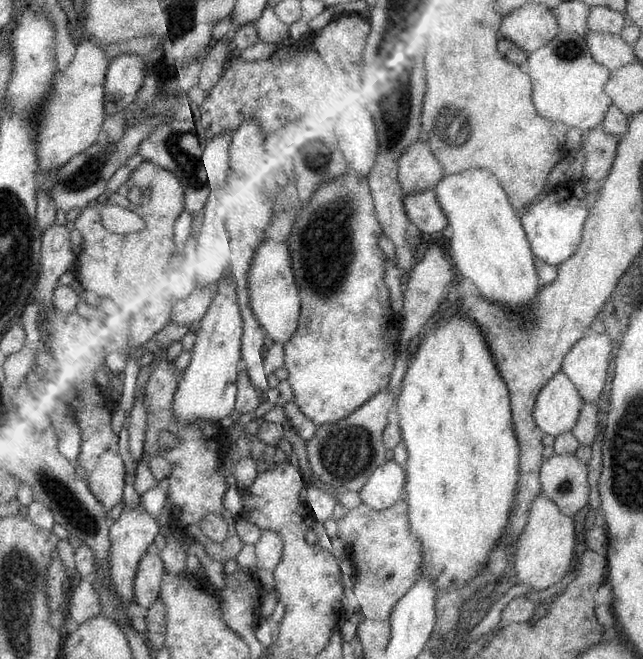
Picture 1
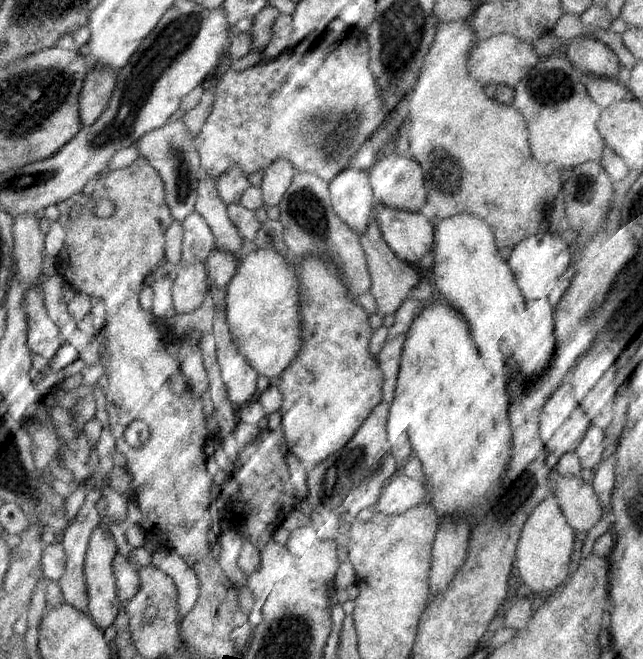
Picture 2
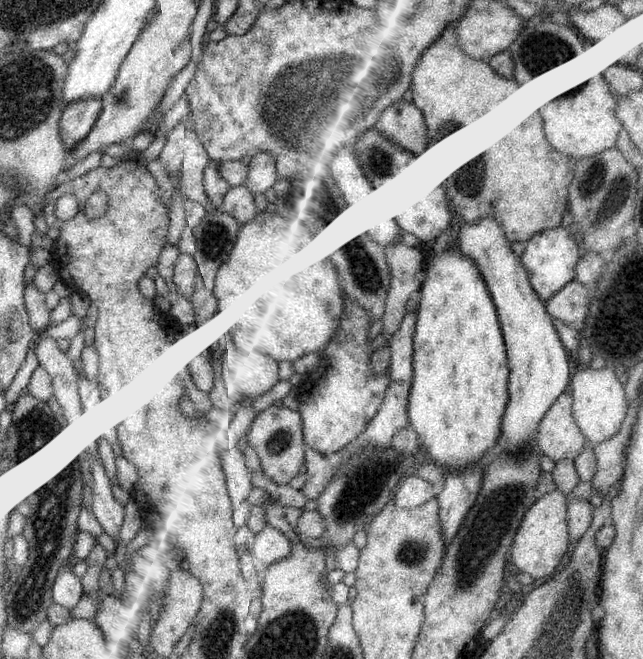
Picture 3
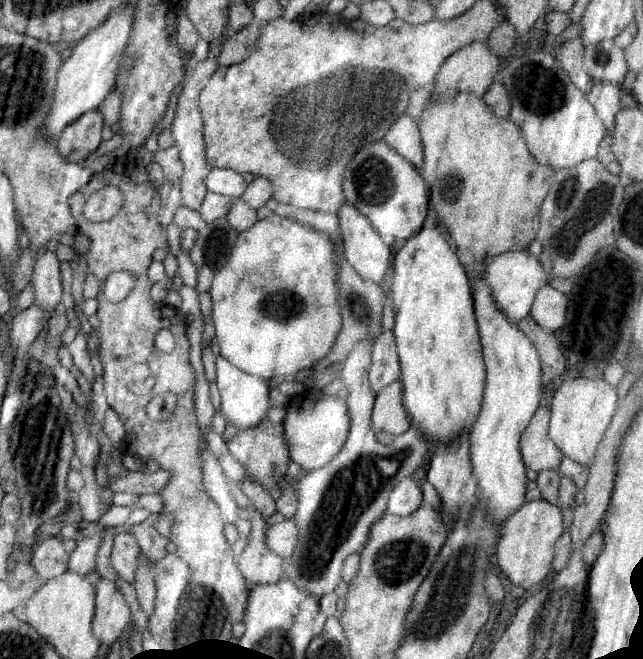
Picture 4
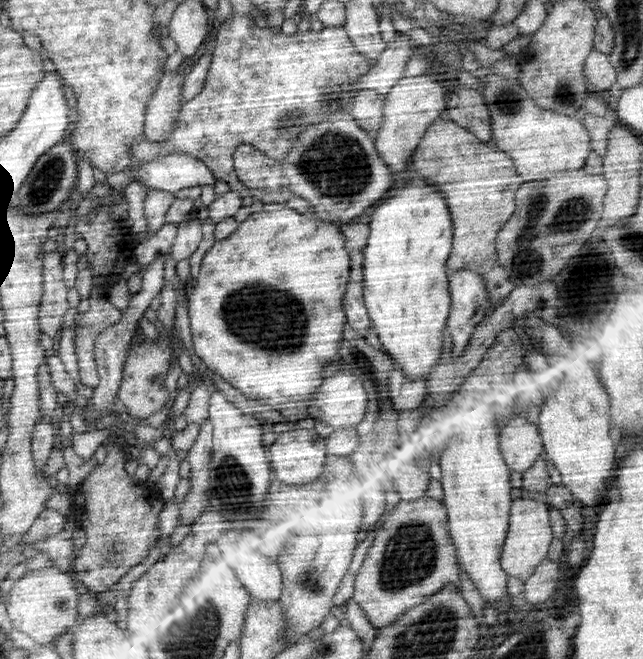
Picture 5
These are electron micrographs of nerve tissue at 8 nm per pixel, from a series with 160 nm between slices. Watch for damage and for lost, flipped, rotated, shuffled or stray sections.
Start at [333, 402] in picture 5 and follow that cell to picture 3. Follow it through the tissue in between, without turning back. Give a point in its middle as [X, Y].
[400, 368]

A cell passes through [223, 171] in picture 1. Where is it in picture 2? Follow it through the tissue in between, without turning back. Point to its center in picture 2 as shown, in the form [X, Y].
[198, 242]

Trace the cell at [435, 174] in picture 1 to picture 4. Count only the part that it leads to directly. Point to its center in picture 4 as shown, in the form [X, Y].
[403, 137]

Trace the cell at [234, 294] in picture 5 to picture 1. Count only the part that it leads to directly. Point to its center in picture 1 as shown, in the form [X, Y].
[274, 296]

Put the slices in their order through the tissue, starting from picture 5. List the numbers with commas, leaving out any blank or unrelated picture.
5, 4, 3, 2, 1

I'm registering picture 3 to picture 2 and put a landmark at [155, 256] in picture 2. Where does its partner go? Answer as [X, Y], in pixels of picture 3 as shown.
[155, 257]

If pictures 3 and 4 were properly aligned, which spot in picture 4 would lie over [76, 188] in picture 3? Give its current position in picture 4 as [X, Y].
[89, 182]

